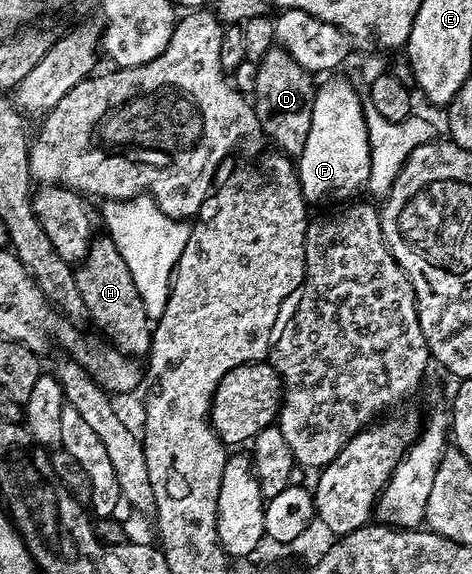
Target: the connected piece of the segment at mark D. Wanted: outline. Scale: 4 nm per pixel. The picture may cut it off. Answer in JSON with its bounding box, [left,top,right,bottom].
[252,46,316,157]

